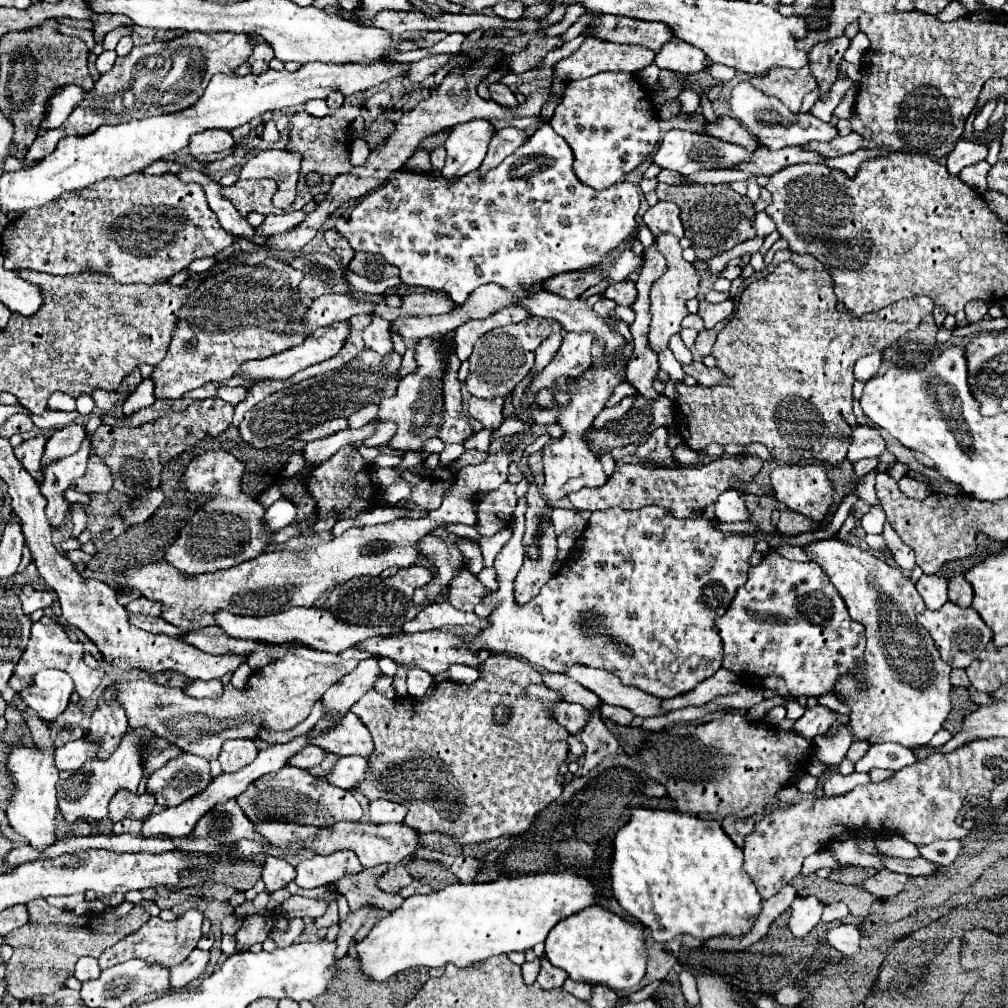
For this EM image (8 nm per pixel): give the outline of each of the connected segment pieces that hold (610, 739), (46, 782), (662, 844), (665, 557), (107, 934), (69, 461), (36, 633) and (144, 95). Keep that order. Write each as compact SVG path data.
M599 708L589 710L589 722L581 730L581 742L585 744L583 754L583 772L593 770L605 756L619 752L619 740L617 736L605 726L605 722L599 716Z
M23 738L15 740L7 756L7 776L13 784L13 794L7 808L7 818L13 830L17 830L31 846L39 850L55 844L55 786L59 780L59 770L53 766L53 752L43 750L37 744L25 744Z
M635 808L631 820L617 832L613 842L613 894L627 914L651 930L651 938L655 942L667 942L679 934L691 934L699 940L715 936L741 936L753 928L761 912L761 896L741 862L741 848L735 846L733 840L721 830L719 822L701 820L683 812Z
M522 496L515 509L511 526L499 530L493 536L481 536L477 528L465 524L445 526L448 532L457 537L477 540L477 544L483 550L485 566L487 568L493 566L495 560L495 570L497 570L499 588L495 592L489 592L487 598L483 600L485 604L495 606L495 610L489 616L491 626L481 630L479 636L467 634L463 638L467 638L471 646L479 646L493 652L515 654L553 674L567 674L567 670L573 664L609 670L625 686L637 686L643 692L659 698L673 698L685 694L693 690L699 682L711 678L721 668L723 648L721 648L721 638L713 626L715 620L727 612L737 588L743 586L747 580L747 570L749 570L747 558L751 556L751 552L755 552L753 544L757 540L767 540L770 546L786 544L803 546L805 542L815 540L809 538L809 532L795 538L793 536L785 538L781 534L763 534L763 532L757 532L755 536L725 536L705 518L705 514L687 520L677 520L669 510L663 510L659 506L647 506L635 512L623 508L599 510L599 512L591 512L587 528L577 538L575 548L571 548L561 570L553 576L553 580L549 580L539 592L539 596L527 602L527 606L519 606L513 598L513 582L515 582L515 574L524 561L523 536L526 510L526 498Z
M31 900L29 904L33 904L33 908L29 908L29 922L3 938L3 942L13 948L13 956L5 972L5 992L15 996L17 1000L27 1000L35 994L53 994L55 990L63 988L65 980L73 976L73 966L81 956L99 958L105 948L133 934L151 918L141 904L135 904L129 914L121 916L115 922L105 922L103 914L93 912L89 920L89 916L77 916L71 910L53 908L45 900Z
M85 436L79 452L75 452L73 456L65 456L49 464L41 462L41 470L45 476L41 484L41 494L47 500L45 512L51 528L61 528L65 524L65 514L69 510L69 502L65 500L65 490L69 488L73 478L81 478L85 474L89 450L91 450L91 442L89 436Z
M43 616L39 622L35 622L31 626L31 638L27 642L27 648L21 656L21 660L17 662L17 674L11 676L11 684L19 690L23 690L23 686L29 686L31 684L31 678L35 676L35 672L43 670L43 668L55 668L55 670L61 670L65 674L71 676L73 684L75 684L75 690L87 698L95 692L95 688L101 684L103 680L103 670L101 668L89 668L85 662L83 662L83 644L81 642L73 642L69 640L69 636L65 634L63 626L49 618L49 616Z
M187 32L169 42L135 46L129 56L117 58L115 66L95 82L95 88L85 94L83 102L71 112L63 126L47 130L43 136L39 136L23 160L11 156L5 158L3 170L19 170L33 160L51 154L57 142L65 136L87 136L103 124L121 124L133 118L183 110L191 106L191 102L199 100L199 94L203 94L203 88L213 74L233 74L235 68L247 62L251 54L253 42L249 36L233 32Z

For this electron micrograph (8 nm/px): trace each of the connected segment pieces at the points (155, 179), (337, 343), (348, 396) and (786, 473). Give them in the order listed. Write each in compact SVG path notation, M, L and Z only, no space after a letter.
M135 172L127 178L105 178L85 190L63 194L47 206L27 210L23 216L5 226L1 234L1 254L7 270L27 268L53 276L93 270L111 276L119 284L155 284L181 272L197 258L217 256L235 240L237 238L223 230L217 216L209 210L203 186L195 182L181 182L175 174L145 176Z
M343 320L343 322L335 322L327 328L319 328L315 330L301 346L295 346L291 350L285 350L281 354L275 354L271 358L263 358L259 362L247 362L247 366L243 366L243 374L239 374L241 378L247 378L247 380L253 380L253 382L271 382L271 380L287 380L291 378L295 372L311 366L311 364L317 364L317 362L323 362L323 360L329 360L333 358L345 344L347 336L349 336L349 330L351 330L351 322L349 320Z
M365 348L357 354L351 362L313 378L307 378L291 388L275 392L253 406L241 426L241 438L257 450L273 448L283 444L285 440L297 436L299 432L317 426L331 418L349 418L353 412L361 410L367 404L379 404L383 396L393 396L397 390L397 370L401 366L401 356L391 352L387 358L379 356L377 352Z
M807 464L807 466L777 466L771 472L771 482L775 490L775 498L783 502L789 510L807 516L813 522L821 522L831 508L833 498L833 484L827 478L827 472L821 464Z

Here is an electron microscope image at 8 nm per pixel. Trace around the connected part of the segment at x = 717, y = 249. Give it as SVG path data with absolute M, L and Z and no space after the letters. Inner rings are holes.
M657 184L659 200L675 202L681 208L681 222L685 226L685 236L693 242L693 248L699 260L723 254L733 246L755 238L755 210L753 202L747 196L737 194L729 184L727 186L695 186L695 184Z

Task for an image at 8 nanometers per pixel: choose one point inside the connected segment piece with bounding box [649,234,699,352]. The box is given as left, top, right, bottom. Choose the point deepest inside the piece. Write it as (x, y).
(679, 282)

